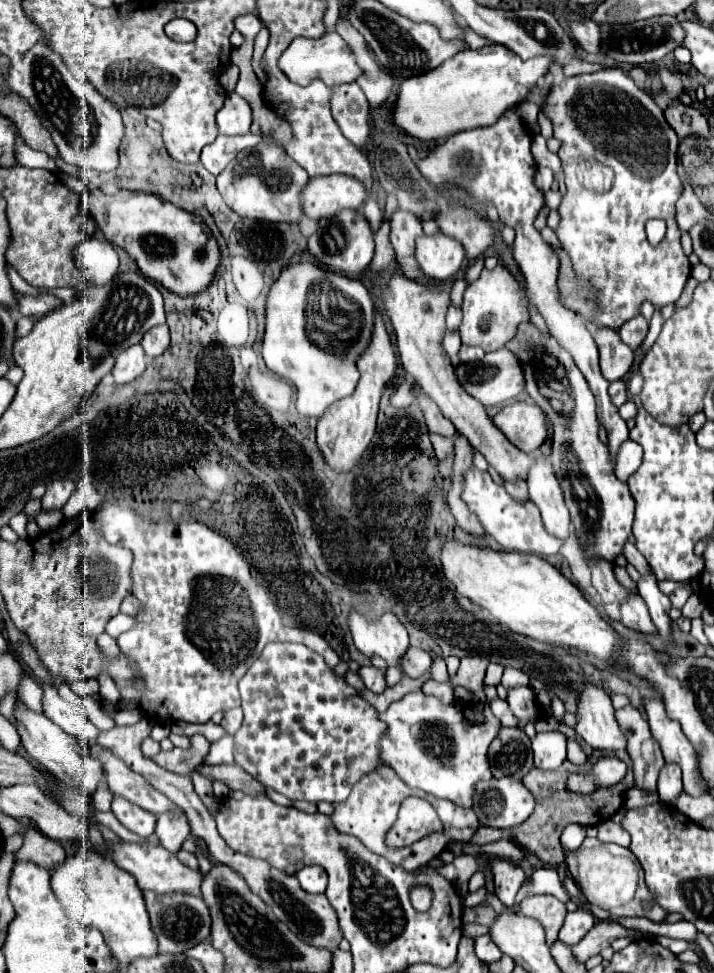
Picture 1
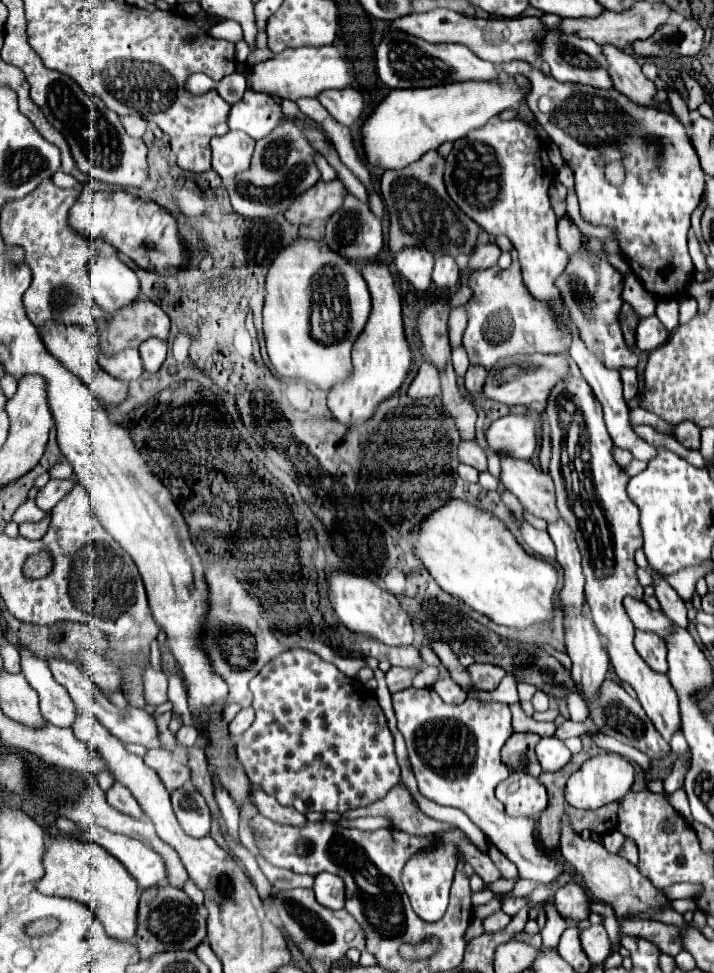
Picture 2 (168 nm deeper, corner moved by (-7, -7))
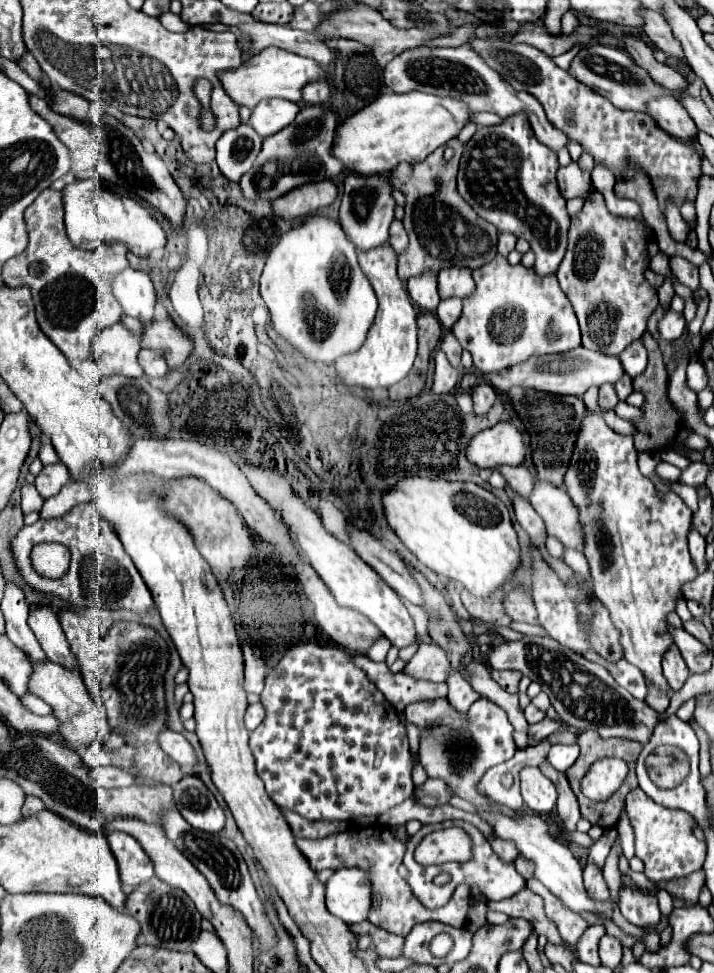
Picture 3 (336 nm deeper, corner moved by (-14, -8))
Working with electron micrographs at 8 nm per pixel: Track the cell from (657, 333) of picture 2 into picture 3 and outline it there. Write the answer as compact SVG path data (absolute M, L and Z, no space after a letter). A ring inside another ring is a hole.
M669 310L669 312L663 316L663 320L659 322L661 338L673 342L673 340L677 340L677 338L683 336L685 326L687 326L687 322L685 322L683 314L681 314L681 312L673 312L673 310Z

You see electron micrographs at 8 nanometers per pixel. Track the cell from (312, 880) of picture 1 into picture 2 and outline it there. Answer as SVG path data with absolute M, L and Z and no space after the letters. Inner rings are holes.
M318 873L314 877L314 893L316 901L328 909L342 909L344 907L344 883L338 875L332 873Z

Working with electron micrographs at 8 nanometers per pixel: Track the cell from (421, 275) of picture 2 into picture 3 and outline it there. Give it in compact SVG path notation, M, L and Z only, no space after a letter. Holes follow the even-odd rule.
M423 272L419 276L409 278L407 292L419 308L425 308L429 312L435 312L441 302L437 294L437 274L433 272Z

